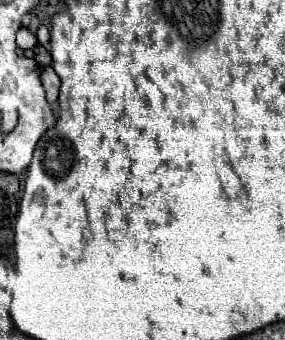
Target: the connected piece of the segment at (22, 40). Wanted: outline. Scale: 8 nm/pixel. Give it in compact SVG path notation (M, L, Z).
M21 27L19 33L17 33L17 45L19 45L21 49L33 49L33 47L37 45L37 37L35 37L29 29Z

